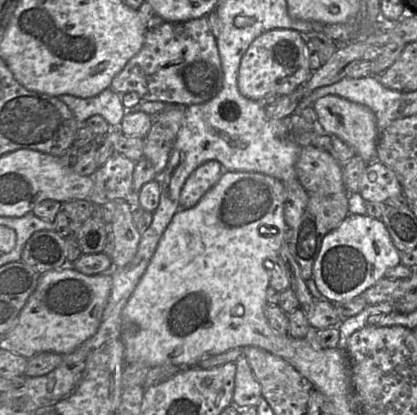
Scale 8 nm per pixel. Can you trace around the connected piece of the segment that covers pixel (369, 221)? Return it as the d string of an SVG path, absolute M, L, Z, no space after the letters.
M348 214L343 222L323 239L314 262L312 278L331 303L347 302L363 294L384 278L385 273L401 264L400 252L381 220L369 215Z

